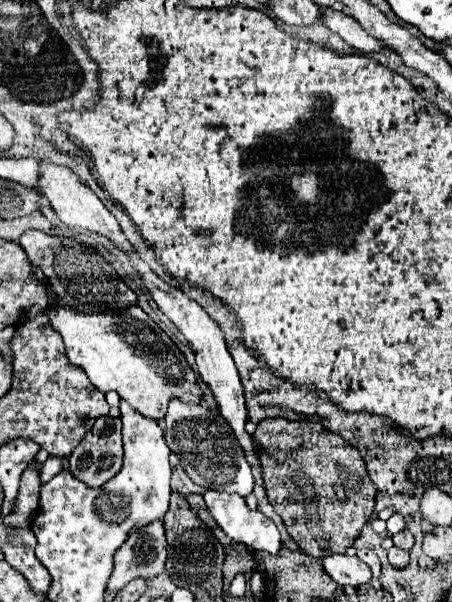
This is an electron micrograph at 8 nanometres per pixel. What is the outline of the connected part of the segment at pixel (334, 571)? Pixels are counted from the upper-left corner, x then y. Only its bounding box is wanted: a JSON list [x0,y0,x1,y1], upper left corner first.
[324,556,372,586]

